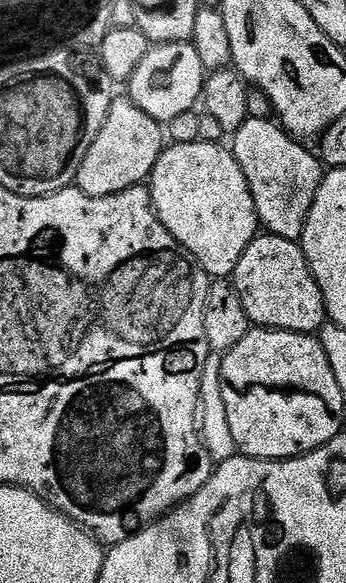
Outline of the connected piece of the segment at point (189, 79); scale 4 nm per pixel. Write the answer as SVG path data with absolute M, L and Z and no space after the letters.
M190 42L187 44L158 44L149 47L146 58L126 85L127 95L150 118L167 122L178 118L178 114L193 111L201 103L204 94L206 73L198 50Z

